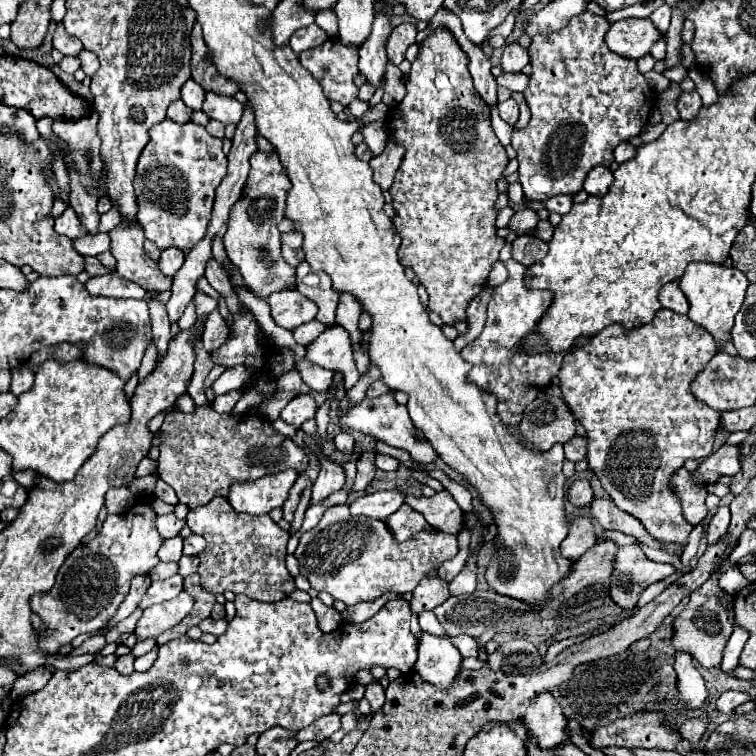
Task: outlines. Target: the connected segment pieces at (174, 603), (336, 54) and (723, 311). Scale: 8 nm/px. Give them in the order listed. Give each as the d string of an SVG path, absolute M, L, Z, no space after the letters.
M182 590L174 600L166 600L164 604L154 604L144 610L142 618L136 624L136 634L140 640L158 638L164 630L176 626L194 606L194 598Z
M328 38L322 46L310 48L300 54L300 64L318 80L328 100L338 100L342 106L348 106L358 98L358 86L354 78L360 74L358 70L358 48L352 44L342 44L338 38Z
M690 262L684 276L680 278L680 288L690 302L688 318L698 326L706 328L714 338L718 350L722 350L722 342L730 340L730 328L734 324L734 316L744 302L746 288L750 286L744 272L738 272L734 266L710 264L710 262Z

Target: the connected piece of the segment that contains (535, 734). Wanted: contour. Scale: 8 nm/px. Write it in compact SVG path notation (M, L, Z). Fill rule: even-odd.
M548 692L540 694L536 702L528 708L524 724L540 750L556 750L560 744L570 740L566 732L568 720L562 714L562 708L556 698Z

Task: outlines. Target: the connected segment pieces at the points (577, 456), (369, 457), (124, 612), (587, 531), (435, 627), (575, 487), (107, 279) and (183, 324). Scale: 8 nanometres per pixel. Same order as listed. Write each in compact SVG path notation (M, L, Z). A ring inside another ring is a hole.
M574 436L574 438L570 438L570 440L564 444L564 450L566 450L566 458L572 460L572 462L584 460L584 458L586 458L586 452L588 452L586 436Z
M374 452L362 454L356 466L358 466L358 476L356 476L356 482L354 482L354 490L364 490L374 478L374 470L376 470Z
M140 575L133 578L128 595L120 605L118 613L108 622L107 629L111 629L118 622L127 618L138 607L151 583L149 575Z
M586 516L574 518L568 530L568 536L564 538L564 542L560 544L560 554L568 560L578 560L580 556L584 556L594 544L598 542L592 520Z
M422 612L422 614L418 616L418 620L420 620L420 628L422 628L422 630L432 632L432 634L444 634L444 628L442 628L440 622L436 620L434 612Z
M582 478L582 480L574 480L572 484L570 484L570 488L568 488L568 492L566 492L566 498L568 498L568 502L572 504L572 506L576 506L576 508L584 508L584 506L588 506L590 502L592 502L592 488L590 488L590 482L586 480L586 478Z
M108 272L98 278L90 278L84 288L92 296L108 296L108 298L144 298L146 290L134 282L120 278L116 272Z
M192 301L186 307L183 315L181 316L181 318L178 321L178 325L179 325L180 329L186 330L188 328L191 328L192 326L194 326L196 320L197 320L197 314L196 314L195 304Z

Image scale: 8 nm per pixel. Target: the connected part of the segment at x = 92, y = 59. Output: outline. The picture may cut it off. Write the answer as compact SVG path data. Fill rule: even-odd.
M82 50L80 54L78 54L78 58L80 58L80 62L82 62L82 70L86 72L86 76L94 76L94 72L98 70L98 56L94 54L94 52L90 52L90 50Z

